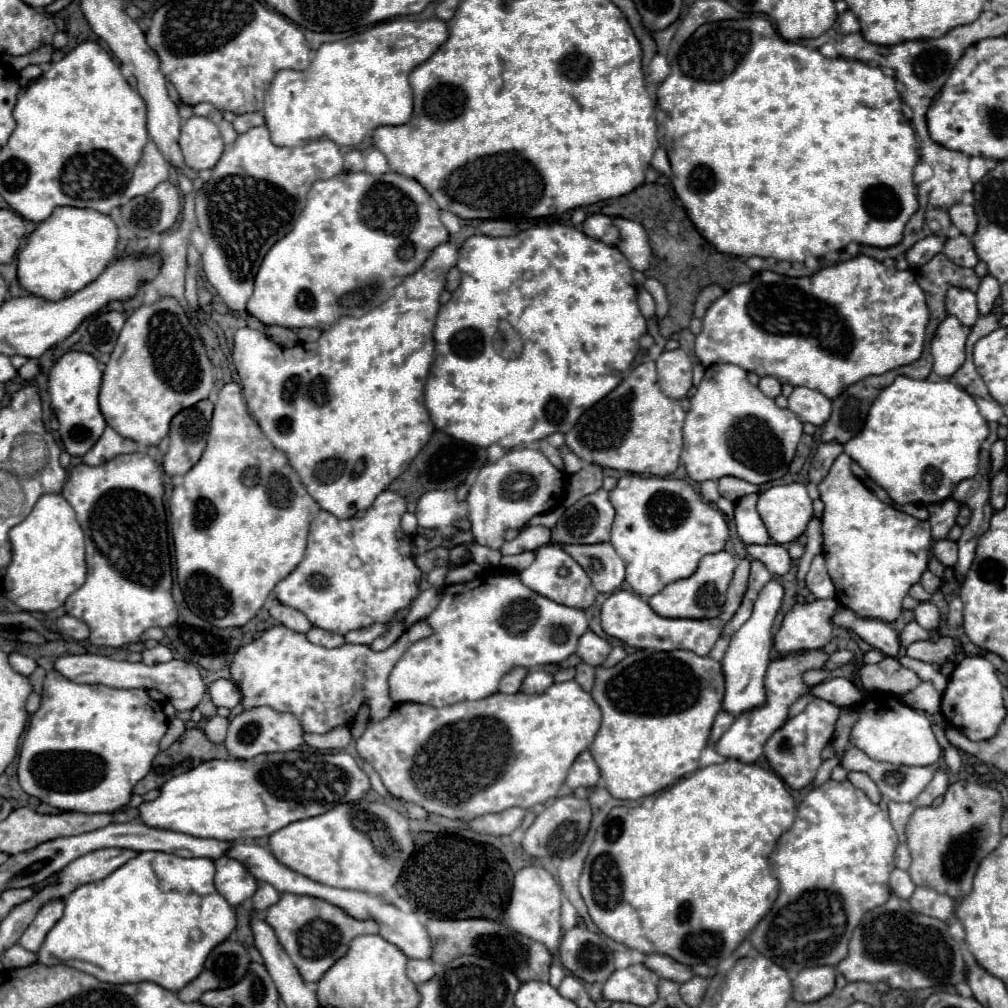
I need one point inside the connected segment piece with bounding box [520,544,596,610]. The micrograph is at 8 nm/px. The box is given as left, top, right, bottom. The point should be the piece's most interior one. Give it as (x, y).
(554, 574)

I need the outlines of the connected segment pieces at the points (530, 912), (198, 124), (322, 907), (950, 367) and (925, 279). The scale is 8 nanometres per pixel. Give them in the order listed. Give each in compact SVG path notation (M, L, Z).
M526 866L518 870L510 894L510 904L504 910L502 922L520 936L542 942L550 952L556 952L560 944L560 898L562 898L562 892L558 888L560 886L556 878L542 866Z
M192 116L182 124L180 148L186 166L196 172L202 172L218 164L224 152L224 142L220 138L218 126L212 120Z
M282 894L280 900L266 910L264 920L274 928L280 944L306 982L318 982L332 968L332 964L348 952L350 942L358 934L378 934L380 930L378 922L372 918L356 920L326 900L298 894Z
M948 316L936 330L930 354L934 358L934 372L940 378L950 378L964 364L965 345L970 328L958 322L958 318Z
M936 254L928 264L916 270L916 280L926 294L926 304L930 310L930 326L928 326L928 342L934 334L936 324L944 320L944 296L948 288L968 288L972 292L978 290L978 276L970 268L956 268L948 258Z

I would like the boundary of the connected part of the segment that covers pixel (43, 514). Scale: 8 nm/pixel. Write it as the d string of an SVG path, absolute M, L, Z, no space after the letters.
M44 494L32 508L32 512L10 530L12 542L12 562L6 568L2 582L2 594L12 600L20 610L26 612L52 612L64 606L66 598L76 592L86 580L86 560L84 560L84 532L76 524L76 514L72 506L60 494Z

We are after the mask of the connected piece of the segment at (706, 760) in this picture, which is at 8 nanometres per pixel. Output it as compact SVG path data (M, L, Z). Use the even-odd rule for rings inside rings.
M708 736L708 744L706 748L700 752L700 762L698 762L698 770L706 768L706 766L714 766L714 764L722 764L724 760L730 760L730 758L720 757L716 752L716 744L710 744Z

